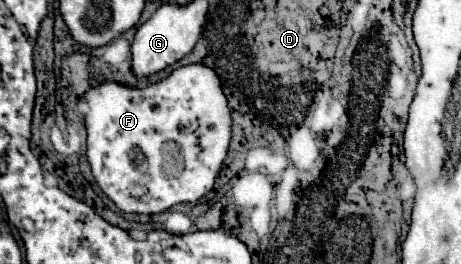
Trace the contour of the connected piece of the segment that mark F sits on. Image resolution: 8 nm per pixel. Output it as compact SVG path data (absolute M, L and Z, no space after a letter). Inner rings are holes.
M187 64L175 68L165 80L147 88L131 88L127 84L107 80L89 88L79 96L89 106L85 114L87 128L87 160L99 188L129 214L159 214L179 202L197 202L215 184L231 142L231 108L223 94L223 82L215 70L205 64Z

